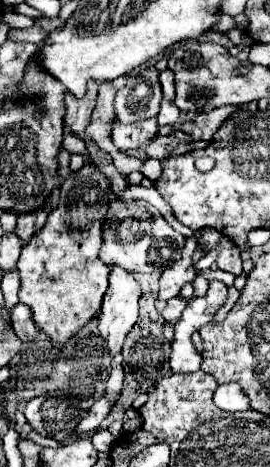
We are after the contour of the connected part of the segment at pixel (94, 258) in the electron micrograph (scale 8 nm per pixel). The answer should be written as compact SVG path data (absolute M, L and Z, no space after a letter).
M83 166L71 172L61 184L59 206L47 216L43 230L21 250L17 262L21 276L19 300L31 308L37 328L55 342L65 344L101 312L109 266L97 254L101 250L101 230L111 198L109 182L97 166Z

